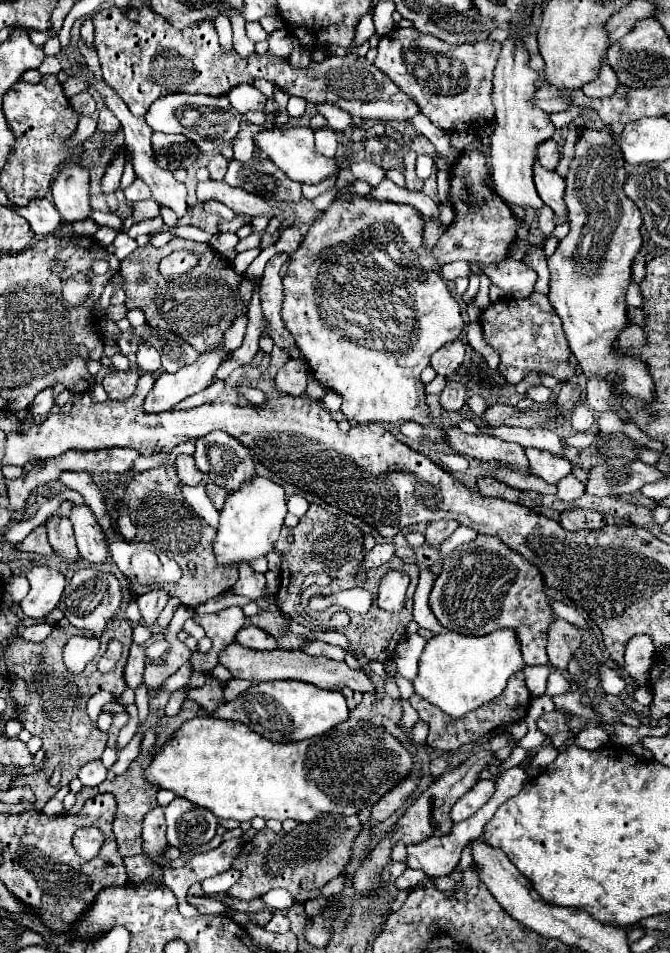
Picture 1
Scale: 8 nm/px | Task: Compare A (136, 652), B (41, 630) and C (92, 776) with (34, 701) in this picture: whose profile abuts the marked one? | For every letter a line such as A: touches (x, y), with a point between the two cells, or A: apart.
A: touches (125, 665)
B: touches (32, 641)
C: touches (86, 763)

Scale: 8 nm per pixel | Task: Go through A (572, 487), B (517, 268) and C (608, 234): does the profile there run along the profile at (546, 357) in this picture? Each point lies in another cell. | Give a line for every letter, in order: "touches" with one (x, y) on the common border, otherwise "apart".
A: apart
B: touches (519, 297)
C: touches (561, 323)

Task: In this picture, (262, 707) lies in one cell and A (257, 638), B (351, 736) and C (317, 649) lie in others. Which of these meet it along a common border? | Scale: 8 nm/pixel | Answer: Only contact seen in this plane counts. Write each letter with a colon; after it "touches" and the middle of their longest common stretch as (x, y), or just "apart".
A: apart
B: touches (271, 739)
C: apart

